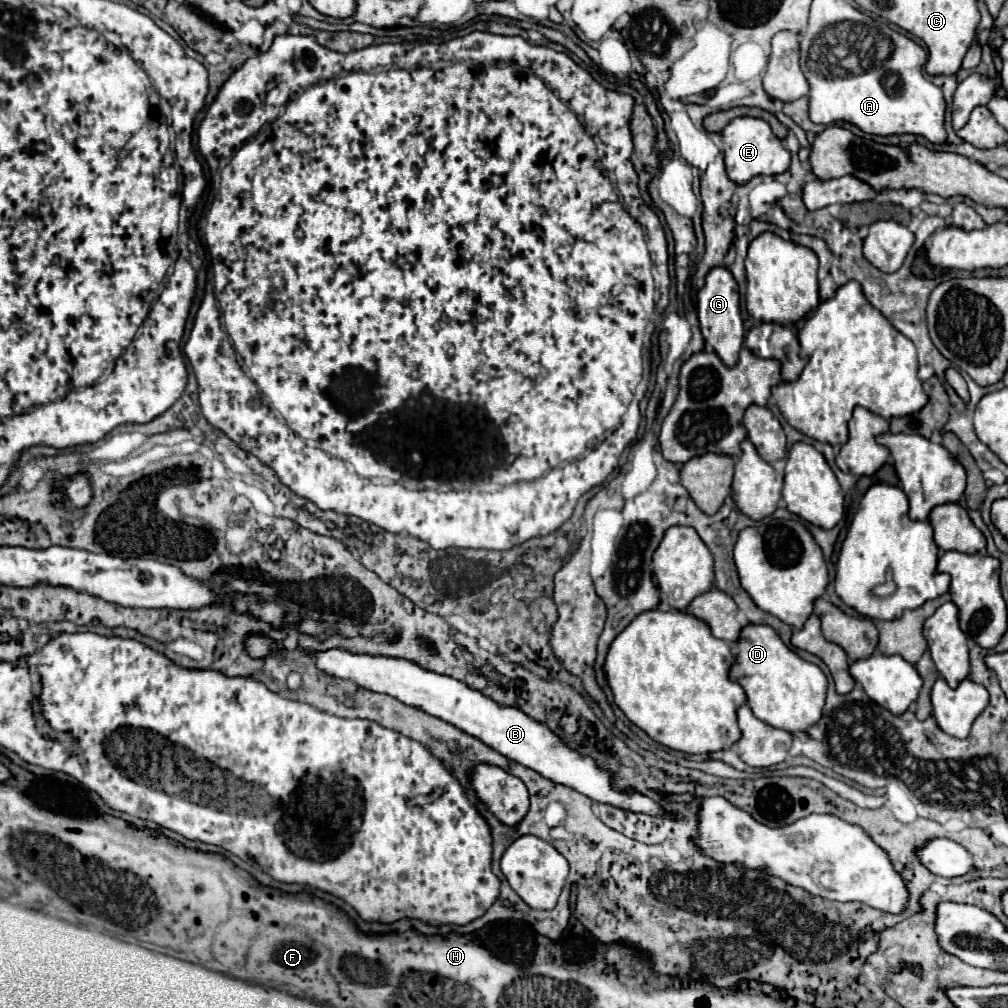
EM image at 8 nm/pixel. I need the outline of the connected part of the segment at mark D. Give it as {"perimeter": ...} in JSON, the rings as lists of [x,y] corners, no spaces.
{"perimeter":[[[765,624],[743,626],[735,642],[735,660],[729,668],[729,678],[741,684],[745,690],[751,712],[775,728],[805,732],[807,726],[821,718],[827,692],[825,674],[819,666],[805,662],[793,650],[789,650],[775,630]]]}

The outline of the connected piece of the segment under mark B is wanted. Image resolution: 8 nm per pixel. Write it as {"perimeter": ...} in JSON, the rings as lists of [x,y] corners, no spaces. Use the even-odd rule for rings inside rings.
{"perimeter":[[[331,648],[331,650],[317,650],[311,652],[311,656],[317,662],[317,668],[323,670],[329,676],[351,680],[357,686],[373,692],[381,692],[387,696],[393,696],[401,700],[403,704],[409,704],[413,708],[419,708],[435,718],[441,718],[445,722],[451,722],[453,726],[465,730],[467,734],[483,740],[509,760],[515,760],[527,768],[537,770],[545,778],[551,778],[553,782],[565,784],[591,800],[605,802],[617,808],[633,810],[633,812],[645,812],[645,814],[665,814],[657,802],[653,802],[647,796],[641,794],[623,794],[613,790],[609,772],[599,770],[591,758],[583,758],[579,752],[567,748],[545,724],[531,720],[527,714],[523,714],[519,708],[505,708],[493,702],[491,698],[483,696],[477,690],[467,688],[463,682],[453,680],[449,676],[441,676],[435,672],[429,672],[421,668],[419,664],[413,664],[405,658],[389,658],[389,656],[369,656],[369,654],[355,654],[343,648]]]}

